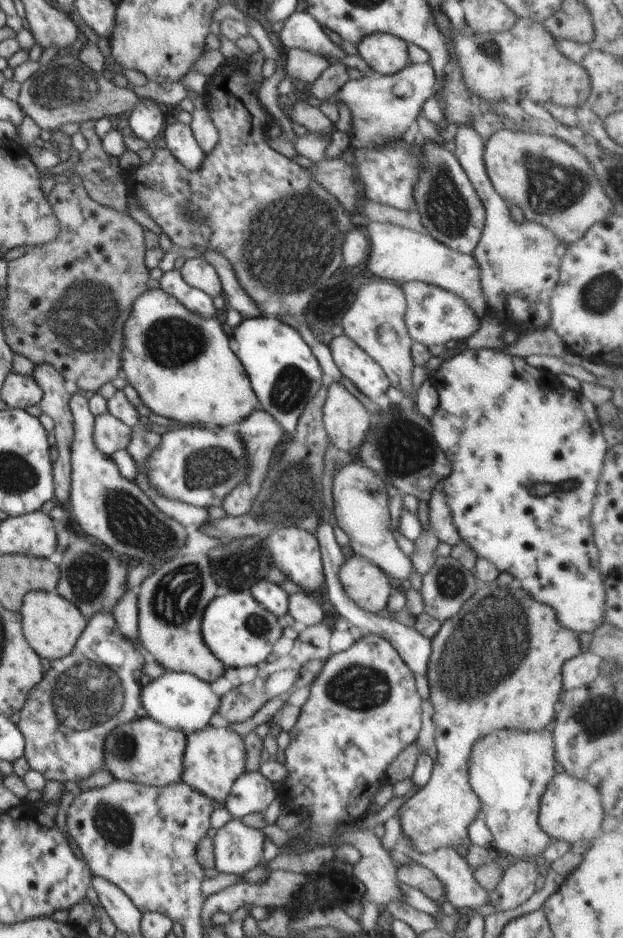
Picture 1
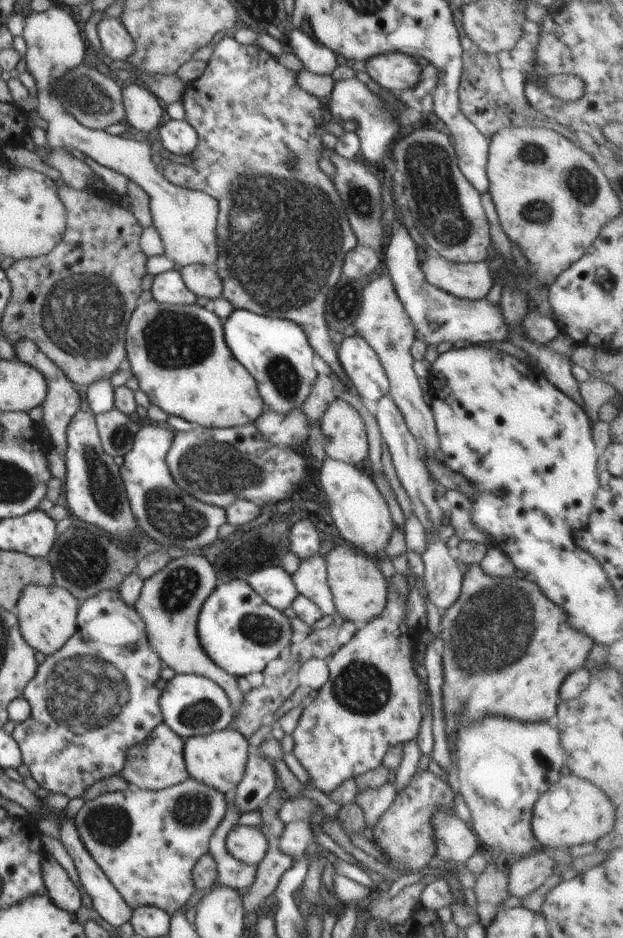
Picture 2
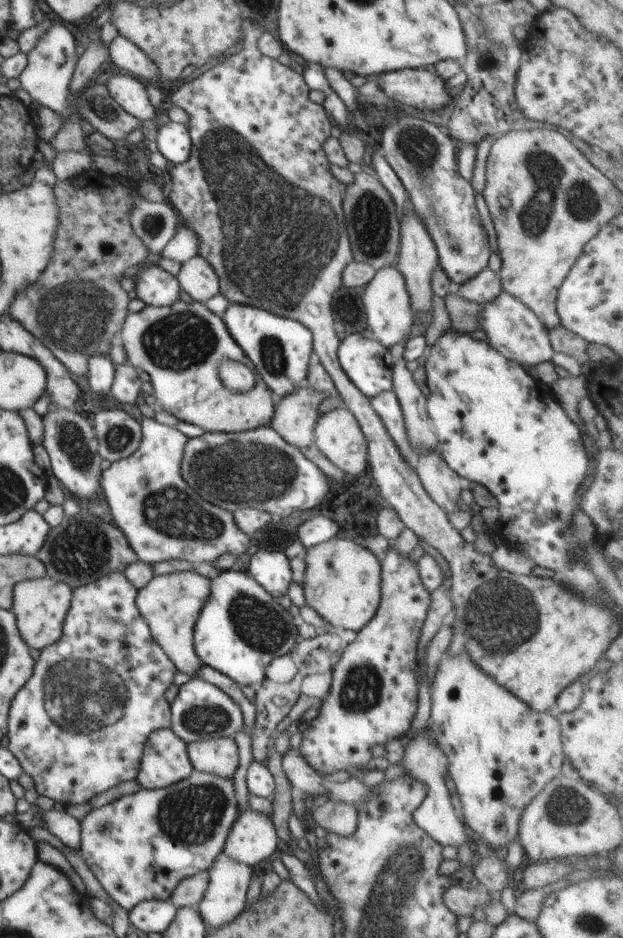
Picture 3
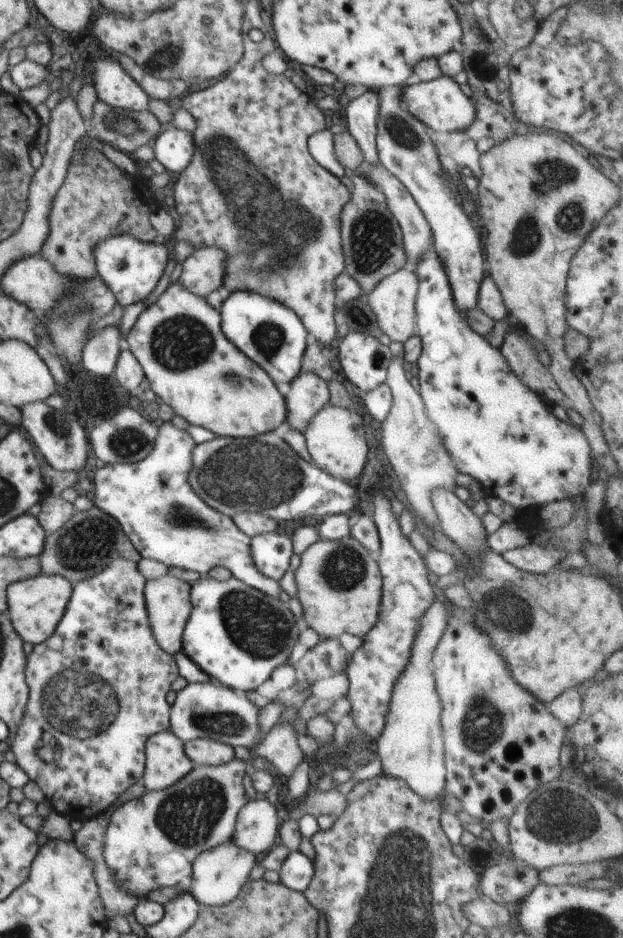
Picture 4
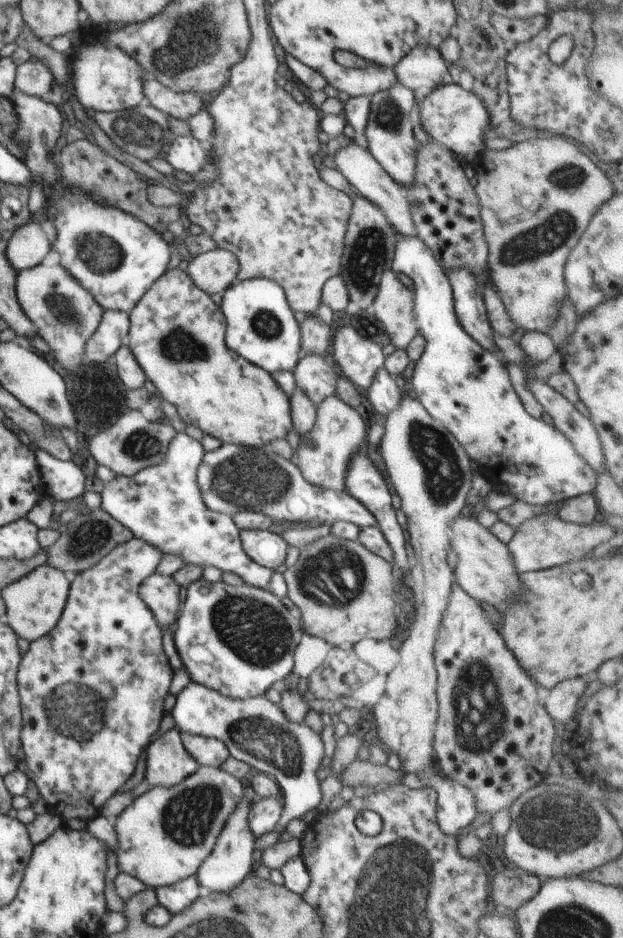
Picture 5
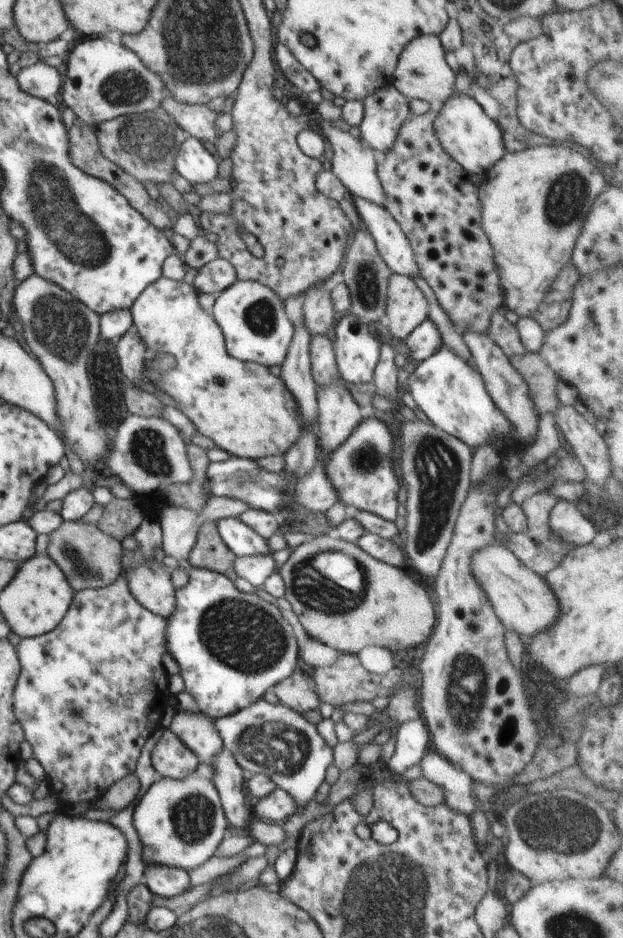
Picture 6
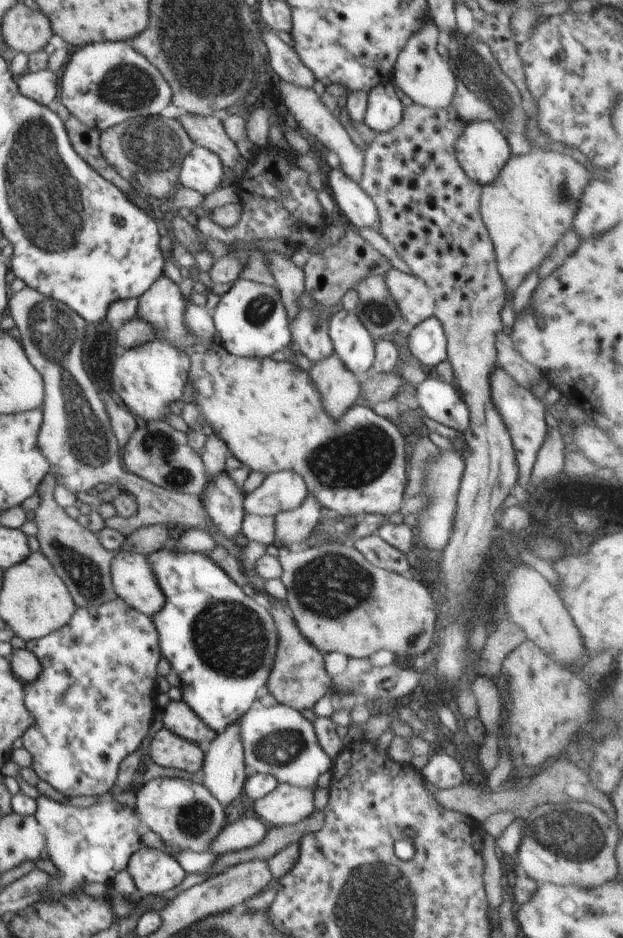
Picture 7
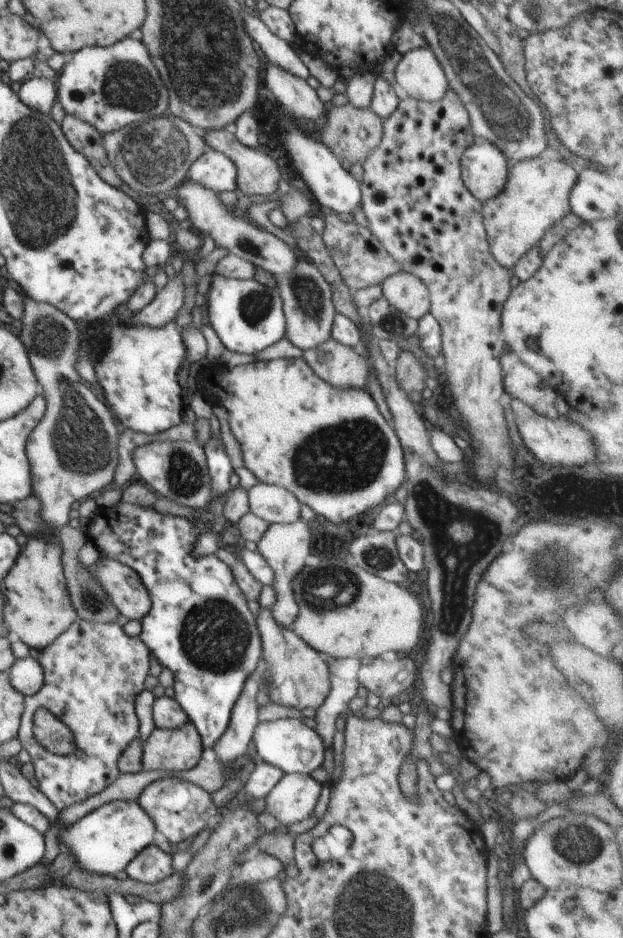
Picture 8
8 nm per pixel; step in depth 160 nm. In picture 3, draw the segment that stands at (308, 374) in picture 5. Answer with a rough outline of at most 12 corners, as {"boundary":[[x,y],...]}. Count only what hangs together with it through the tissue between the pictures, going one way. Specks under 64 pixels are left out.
{"boundary":[[307,384],[276,401],[271,428],[302,450],[315,445],[328,394]]}

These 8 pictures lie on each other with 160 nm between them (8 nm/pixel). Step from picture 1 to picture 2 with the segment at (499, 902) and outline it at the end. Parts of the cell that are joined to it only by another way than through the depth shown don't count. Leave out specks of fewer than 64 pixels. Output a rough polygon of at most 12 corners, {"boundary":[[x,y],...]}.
{"boundary":[[533,851],[508,876],[508,894],[525,898],[554,872],[555,858]]}

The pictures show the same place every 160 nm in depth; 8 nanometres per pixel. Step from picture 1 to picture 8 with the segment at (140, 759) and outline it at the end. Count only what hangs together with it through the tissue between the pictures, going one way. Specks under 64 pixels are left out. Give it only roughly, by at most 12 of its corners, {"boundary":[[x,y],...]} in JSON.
{"boundary":[[191,721],[156,727],[143,743],[143,770],[190,770],[201,761]]}

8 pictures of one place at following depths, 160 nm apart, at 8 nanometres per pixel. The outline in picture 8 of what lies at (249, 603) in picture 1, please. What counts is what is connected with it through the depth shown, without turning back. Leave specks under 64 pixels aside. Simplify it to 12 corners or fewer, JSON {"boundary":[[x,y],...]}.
{"boundary":[[121,500],[100,556],[151,605],[138,635],[213,748],[261,638],[231,568],[190,520]]}

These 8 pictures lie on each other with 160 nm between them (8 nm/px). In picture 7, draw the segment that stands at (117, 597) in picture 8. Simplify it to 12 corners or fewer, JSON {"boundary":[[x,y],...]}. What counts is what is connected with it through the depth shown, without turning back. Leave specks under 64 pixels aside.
{"boundary":[[120,550],[112,560],[117,597],[154,617],[164,594],[146,556]]}

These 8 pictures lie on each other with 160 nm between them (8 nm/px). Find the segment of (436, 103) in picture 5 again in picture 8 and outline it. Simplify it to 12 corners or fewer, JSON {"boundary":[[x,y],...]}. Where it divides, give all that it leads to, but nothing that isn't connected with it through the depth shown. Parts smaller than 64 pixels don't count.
{"boundary":[[490,141],[463,152],[464,186],[480,202],[498,197],[510,163]]}

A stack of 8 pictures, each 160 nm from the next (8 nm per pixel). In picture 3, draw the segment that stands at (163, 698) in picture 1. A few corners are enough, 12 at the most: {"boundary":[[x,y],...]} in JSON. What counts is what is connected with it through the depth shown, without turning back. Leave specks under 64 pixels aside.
{"boundary":[[202,678],[182,684],[170,729],[186,744],[234,737],[240,706]]}

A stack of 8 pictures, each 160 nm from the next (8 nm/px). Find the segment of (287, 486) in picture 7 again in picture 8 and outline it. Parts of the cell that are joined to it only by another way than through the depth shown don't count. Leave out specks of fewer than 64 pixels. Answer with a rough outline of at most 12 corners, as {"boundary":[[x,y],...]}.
{"boundary":[[259,482],[249,512],[269,525],[301,518],[301,502],[284,487]]}

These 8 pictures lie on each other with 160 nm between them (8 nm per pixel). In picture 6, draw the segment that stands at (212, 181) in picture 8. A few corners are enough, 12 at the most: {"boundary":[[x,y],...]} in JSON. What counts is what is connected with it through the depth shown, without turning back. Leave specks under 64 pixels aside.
{"boundary":[[189,135],[174,157],[175,174],[192,184],[214,180],[218,165]]}

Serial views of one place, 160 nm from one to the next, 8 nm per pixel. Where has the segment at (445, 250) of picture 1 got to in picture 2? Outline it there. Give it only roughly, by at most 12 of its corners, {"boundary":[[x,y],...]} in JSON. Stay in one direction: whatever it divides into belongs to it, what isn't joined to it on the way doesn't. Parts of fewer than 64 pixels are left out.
{"boundary":[[435,251],[425,280],[457,298],[482,300],[488,264],[451,262]]}

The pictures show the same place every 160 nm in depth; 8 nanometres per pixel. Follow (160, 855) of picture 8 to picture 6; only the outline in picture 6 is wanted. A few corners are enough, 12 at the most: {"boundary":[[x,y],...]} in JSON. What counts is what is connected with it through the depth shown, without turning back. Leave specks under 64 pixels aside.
{"boundary":[[146,864],[143,883],[164,898],[188,888],[181,868]]}

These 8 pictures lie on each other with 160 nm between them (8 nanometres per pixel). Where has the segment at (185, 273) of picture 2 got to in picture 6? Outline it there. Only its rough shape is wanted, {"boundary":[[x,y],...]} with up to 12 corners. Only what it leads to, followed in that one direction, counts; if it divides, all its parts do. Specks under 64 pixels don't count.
{"boundary":[[217,257],[194,280],[198,294],[222,292],[237,281],[235,268]]}

